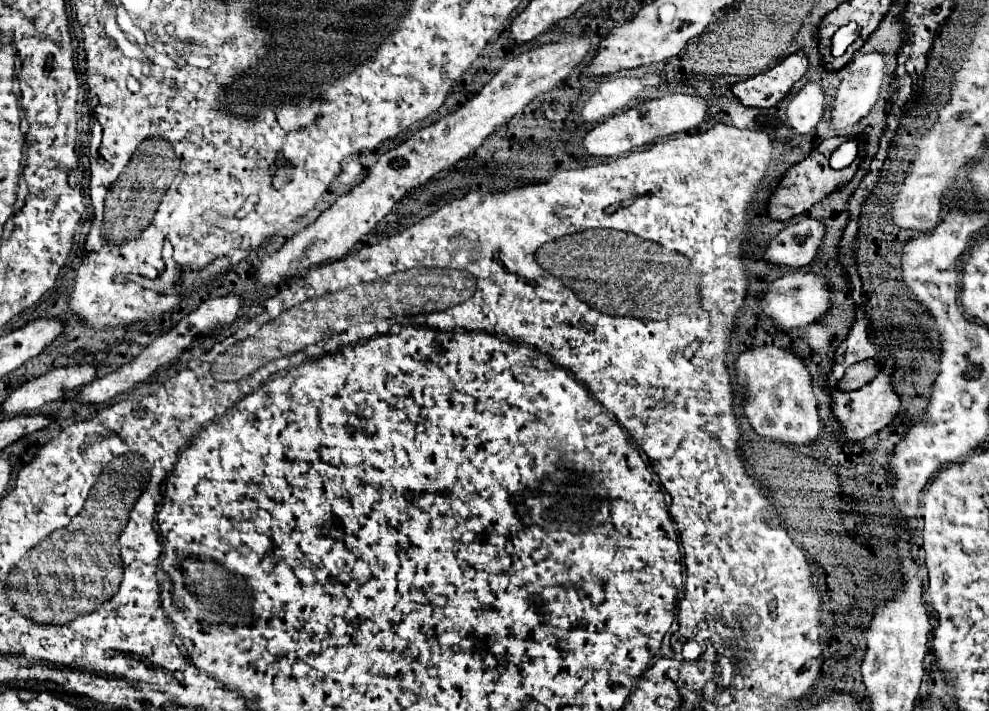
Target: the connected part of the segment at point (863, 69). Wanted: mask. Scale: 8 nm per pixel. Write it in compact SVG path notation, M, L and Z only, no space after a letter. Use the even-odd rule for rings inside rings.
M856 53L846 71L848 73L842 79L842 83L834 95L834 103L832 103L832 111L830 111L830 131L834 131L834 135L838 135L846 127L852 127L862 117L866 117L868 111L878 101L880 85L882 85L882 79L886 77L886 55L882 55L882 53L868 53L868 55Z

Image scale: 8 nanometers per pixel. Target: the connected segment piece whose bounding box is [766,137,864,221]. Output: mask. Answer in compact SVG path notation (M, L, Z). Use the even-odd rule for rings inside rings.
M834 137L834 139L826 139L826 141L818 143L818 145L810 151L810 155L808 155L804 161L800 161L798 165L792 165L792 167L782 175L782 179L778 181L778 187L772 191L772 195L770 195L770 199L768 199L768 203L766 203L766 213L768 213L770 219L774 219L774 221L786 221L786 219L790 219L790 217L808 213L814 203L822 201L828 193L832 193L836 187L848 183L848 181L854 177L854 173L856 173L860 161L862 161L862 157L864 157L864 153L862 153L864 145L860 147L860 155L858 155L858 159L856 159L852 165L848 165L848 167L844 167L844 169L840 169L840 171L834 171L834 169L830 169L830 165L828 165L830 155L832 155L842 143L844 143L842 137Z

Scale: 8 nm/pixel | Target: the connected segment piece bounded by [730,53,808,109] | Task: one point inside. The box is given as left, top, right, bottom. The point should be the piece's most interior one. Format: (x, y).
(765, 90)

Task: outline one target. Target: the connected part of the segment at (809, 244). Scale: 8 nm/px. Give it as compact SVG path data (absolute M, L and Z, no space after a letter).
M806 217L796 223L788 223L764 249L762 259L772 265L804 267L812 263L822 243L824 225L818 219Z

